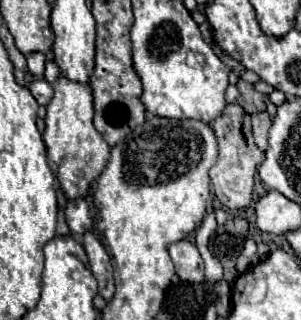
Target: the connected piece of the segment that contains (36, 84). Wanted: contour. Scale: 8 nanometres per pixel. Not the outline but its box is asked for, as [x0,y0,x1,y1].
[30,80,54,106]

